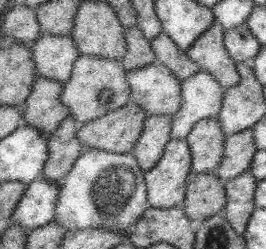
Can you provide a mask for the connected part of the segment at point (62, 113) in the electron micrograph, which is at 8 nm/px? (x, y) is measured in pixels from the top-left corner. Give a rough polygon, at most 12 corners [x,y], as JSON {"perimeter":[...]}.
{"perimeter":[[37,76],[23,124],[53,133],[70,115],[59,81]]}

